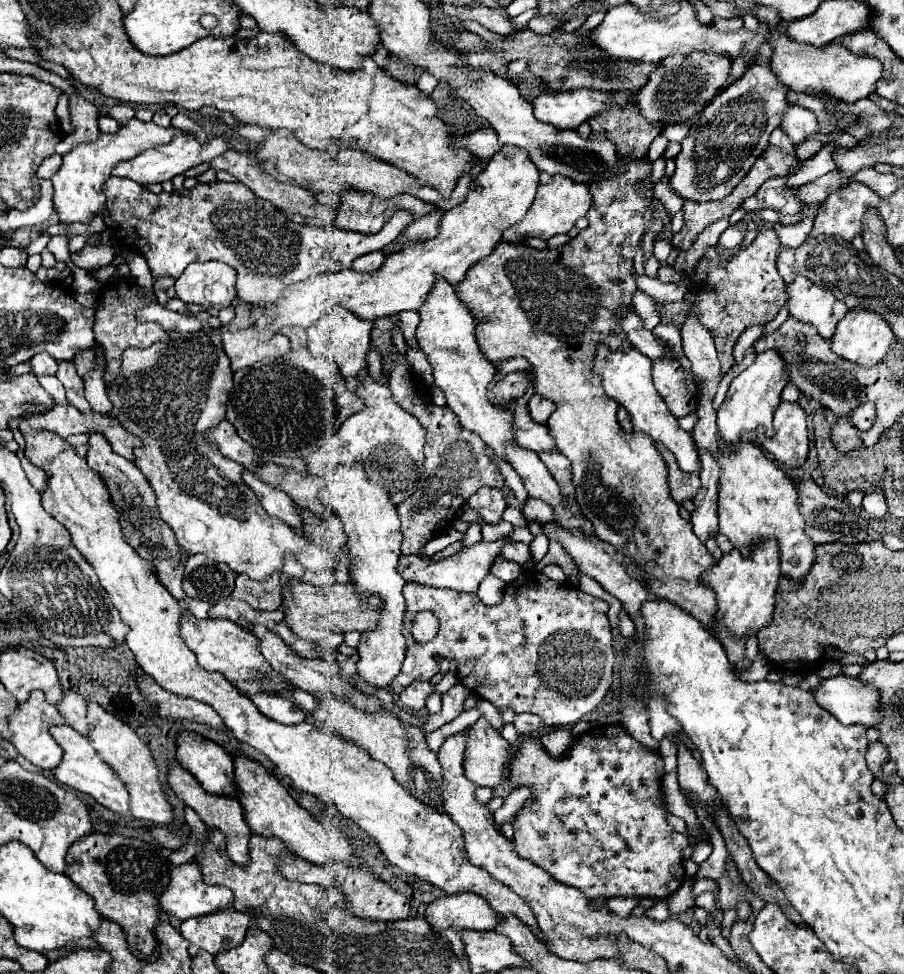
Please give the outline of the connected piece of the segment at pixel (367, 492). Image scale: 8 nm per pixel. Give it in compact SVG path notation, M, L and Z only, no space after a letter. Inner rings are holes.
M354 463L350 467L338 465L324 479L324 503L340 517L340 521L344 523L344 533L348 535L350 575L354 579L354 589L358 591L358 595L366 593L378 595L378 599L382 599L382 619L378 619L378 627L374 631L364 631L358 645L358 673L372 687L386 687L400 673L406 651L406 641L402 637L406 610L402 587L406 585L406 581L396 571L396 563L402 555L400 517L394 503L390 503L388 493L382 487L368 483L362 463Z

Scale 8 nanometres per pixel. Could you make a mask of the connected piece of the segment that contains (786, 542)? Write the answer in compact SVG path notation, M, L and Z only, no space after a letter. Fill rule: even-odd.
M742 441L734 451L724 451L718 447L714 451L714 459L718 459L720 465L720 533L726 535L744 557L750 555L752 543L762 539L778 539L782 553L782 575L800 583L816 559L816 543L804 535L804 517L798 511L798 491L794 481L790 481L788 475L778 469L754 441Z

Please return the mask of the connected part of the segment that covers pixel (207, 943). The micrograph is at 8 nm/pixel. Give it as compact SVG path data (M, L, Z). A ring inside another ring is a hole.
M234 909L218 911L216 915L204 915L186 919L180 927L184 939L188 939L188 953L198 955L200 949L216 955L224 949L234 949L244 941L246 929L250 923L247 913L238 913Z

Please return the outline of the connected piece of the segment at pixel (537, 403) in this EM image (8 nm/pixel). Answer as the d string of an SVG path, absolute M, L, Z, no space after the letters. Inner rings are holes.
M534 395L530 399L530 415L532 415L534 421L546 425L552 413L554 413L554 403L552 401L548 401L548 399L540 397L540 395Z

